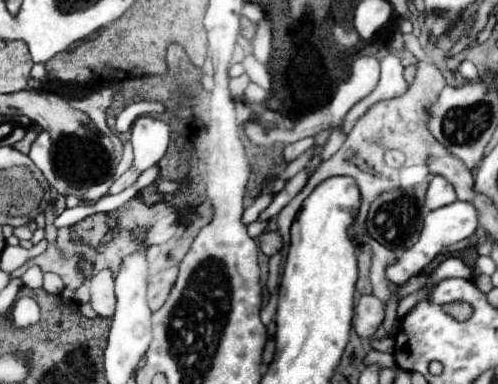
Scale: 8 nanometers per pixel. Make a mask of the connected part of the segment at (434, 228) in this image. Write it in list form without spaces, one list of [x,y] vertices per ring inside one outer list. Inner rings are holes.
[[[453,202],[449,206],[443,206],[443,208],[437,208],[437,210],[431,210],[427,216],[425,216],[425,226],[423,226],[423,232],[419,236],[419,242],[415,246],[411,246],[411,250],[405,250],[401,254],[401,258],[391,264],[387,268],[387,278],[393,282],[393,284],[405,284],[411,276],[419,274],[437,254],[441,248],[445,246],[451,246],[455,242],[461,242],[469,236],[475,234],[479,226],[479,214],[477,214],[477,208],[471,204],[471,202]]]

